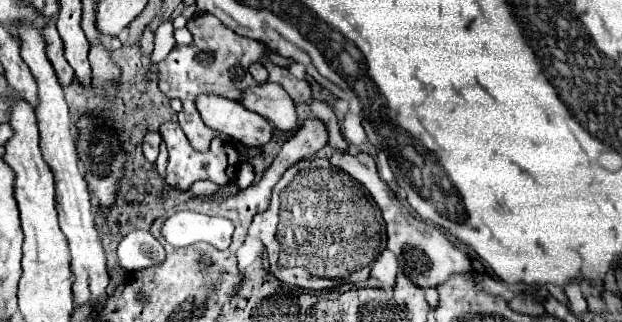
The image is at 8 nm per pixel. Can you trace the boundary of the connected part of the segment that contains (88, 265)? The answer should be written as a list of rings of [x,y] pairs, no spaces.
[[[17,27],[19,39],[21,39],[21,57],[29,65],[31,75],[37,81],[37,103],[35,103],[35,115],[37,115],[37,127],[41,133],[41,155],[49,169],[55,175],[55,203],[59,213],[59,227],[63,235],[67,237],[69,249],[71,249],[71,269],[75,275],[73,283],[73,295],[79,305],[91,303],[97,305],[99,297],[105,295],[105,289],[109,285],[109,273],[105,267],[105,251],[101,247],[99,233],[95,229],[95,213],[91,211],[91,195],[87,191],[87,183],[77,167],[77,151],[75,151],[75,139],[71,133],[71,117],[69,109],[63,97],[63,87],[57,81],[57,75],[53,71],[53,65],[49,63],[49,57],[45,53],[45,39],[39,35],[33,27]]]

